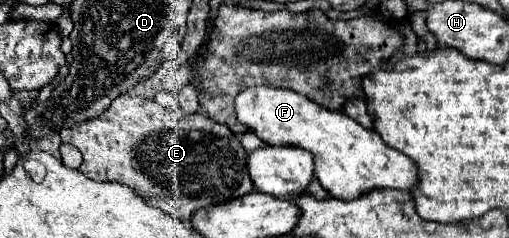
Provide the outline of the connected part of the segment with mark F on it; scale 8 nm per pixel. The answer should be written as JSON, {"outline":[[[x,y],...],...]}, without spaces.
{"outline":[[[249,87],[241,91],[235,99],[235,111],[237,119],[245,123],[257,137],[267,141],[269,145],[293,145],[307,149],[315,157],[315,177],[319,183],[327,189],[331,197],[343,199],[343,201],[353,201],[367,191],[373,189],[401,189],[401,191],[411,191],[419,179],[415,161],[409,159],[405,153],[399,153],[397,149],[389,147],[377,131],[361,127],[355,119],[351,119],[345,113],[339,111],[329,111],[315,101],[307,99],[305,95],[299,95],[291,89],[275,89],[275,87]]]}

